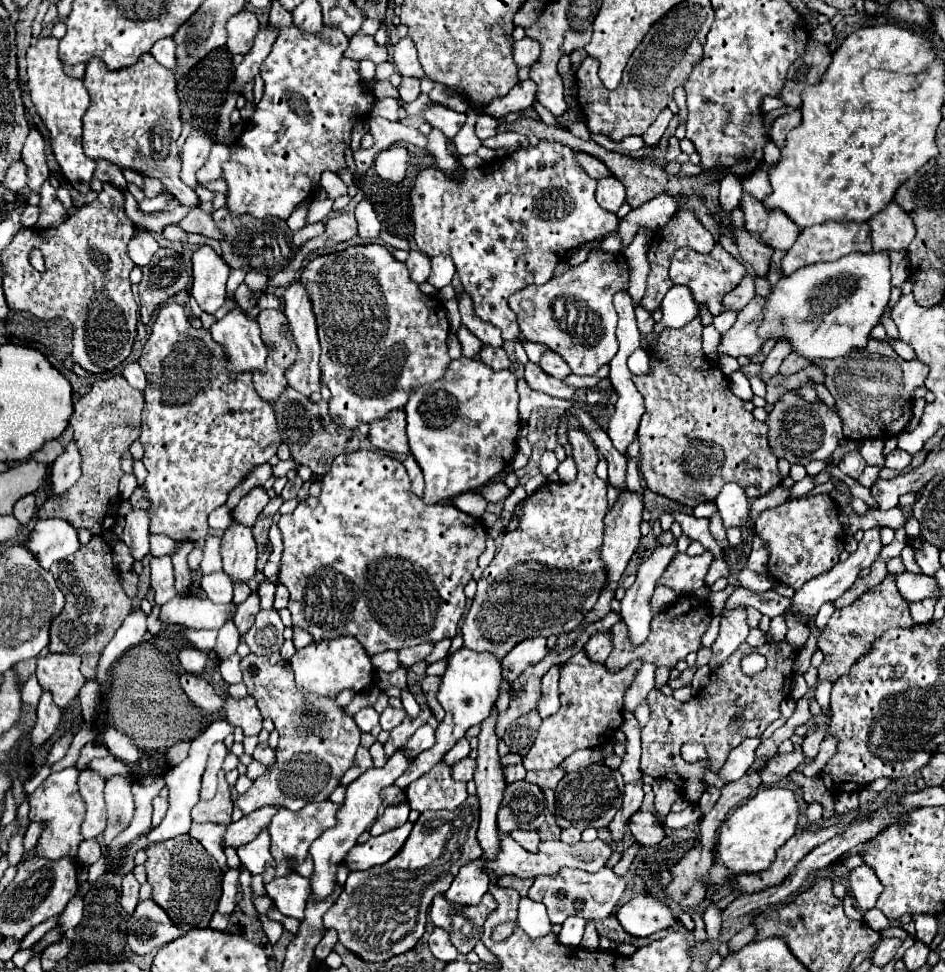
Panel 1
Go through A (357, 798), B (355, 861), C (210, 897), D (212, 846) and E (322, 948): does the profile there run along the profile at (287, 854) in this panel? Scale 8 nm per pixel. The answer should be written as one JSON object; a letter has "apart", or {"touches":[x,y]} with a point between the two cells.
{"A":{"touches":[325,829]},"B":"apart","C":"apart","D":"apart","E":"apart"}

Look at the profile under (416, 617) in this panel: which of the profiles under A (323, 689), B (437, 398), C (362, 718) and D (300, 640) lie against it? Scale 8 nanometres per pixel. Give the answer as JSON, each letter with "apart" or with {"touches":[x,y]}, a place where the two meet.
{"A":{"touches":[347,635]},"B":{"touches":[434,504]},"C":"apart","D":{"touches":[305,630]}}

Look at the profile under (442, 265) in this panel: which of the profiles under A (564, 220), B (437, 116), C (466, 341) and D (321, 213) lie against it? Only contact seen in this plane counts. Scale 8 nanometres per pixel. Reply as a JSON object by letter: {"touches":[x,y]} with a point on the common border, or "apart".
{"A":{"touches":[446,255]},"B":"apart","C":"apart","D":"apart"}

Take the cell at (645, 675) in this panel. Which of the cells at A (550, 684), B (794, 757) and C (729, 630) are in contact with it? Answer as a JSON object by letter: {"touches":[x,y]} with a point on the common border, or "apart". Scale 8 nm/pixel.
{"A":"apart","B":"apart","C":"apart"}

